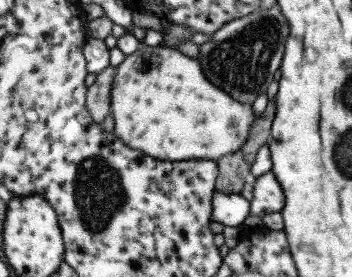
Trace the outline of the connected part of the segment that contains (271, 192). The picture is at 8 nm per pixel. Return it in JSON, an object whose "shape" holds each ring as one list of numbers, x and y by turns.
{"shape":[[265,173,257,179,252,179,253,197,250,201,251,214,264,216,265,214,281,211,285,207,285,194,275,175]]}

